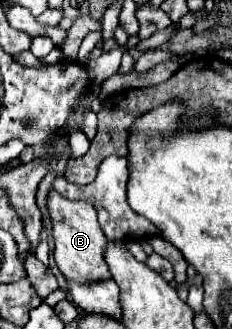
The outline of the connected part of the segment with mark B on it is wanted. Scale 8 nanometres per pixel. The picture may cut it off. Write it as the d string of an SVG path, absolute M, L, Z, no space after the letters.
M49 190L47 210L53 224L53 242L55 242L53 256L63 276L77 282L95 282L95 280L111 278L109 268L103 260L107 238L97 222L97 210L89 202L67 200L57 190Z

